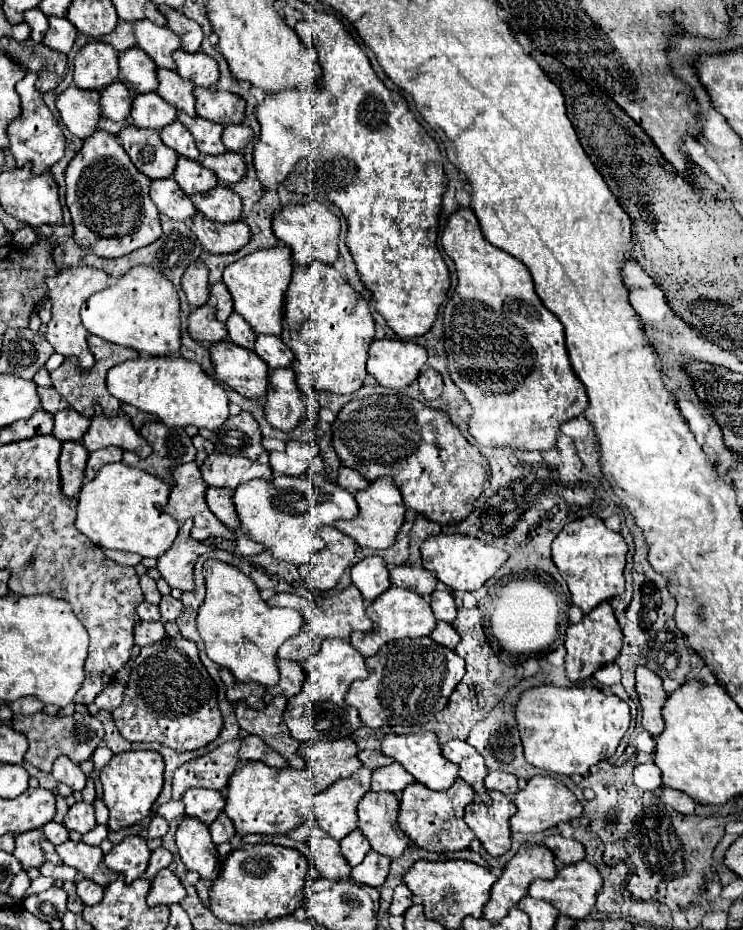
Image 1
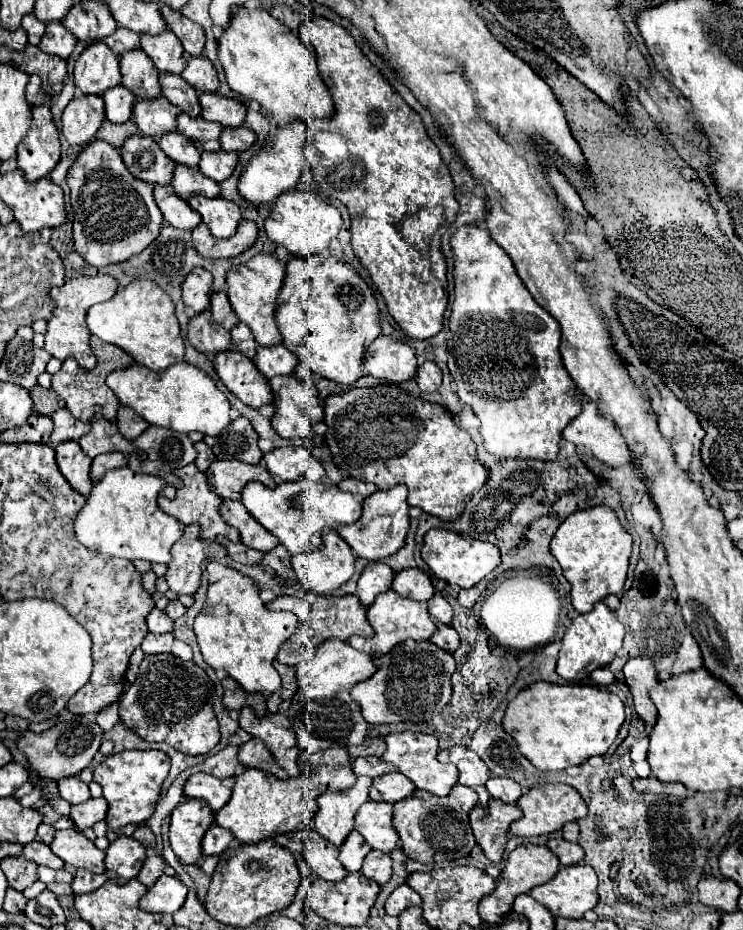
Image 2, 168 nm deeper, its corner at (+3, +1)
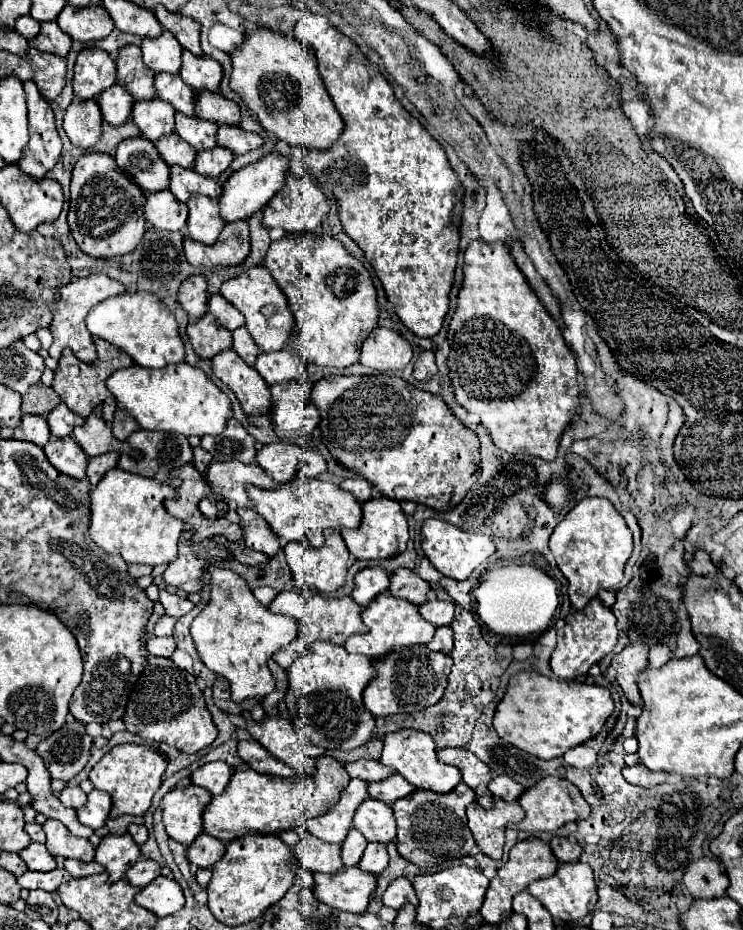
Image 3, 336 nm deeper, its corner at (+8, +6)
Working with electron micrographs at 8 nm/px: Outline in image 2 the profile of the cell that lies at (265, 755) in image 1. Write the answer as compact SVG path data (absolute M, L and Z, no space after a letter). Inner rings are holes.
M251 739L251 741L247 741L247 743L243 743L239 747L239 761L245 767L257 767L257 769L269 771L269 773L273 773L279 779L287 779L289 777L287 771L281 769L275 763L271 751L267 751L267 745L263 741L259 741L259 739Z

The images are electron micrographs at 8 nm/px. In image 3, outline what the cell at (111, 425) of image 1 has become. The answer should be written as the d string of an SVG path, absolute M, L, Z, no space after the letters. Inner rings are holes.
M90 414L84 422L84 426L78 426L72 434L72 438L82 446L82 450L92 458L106 452L128 452L128 442L116 440L112 430L106 426L106 422L98 414Z

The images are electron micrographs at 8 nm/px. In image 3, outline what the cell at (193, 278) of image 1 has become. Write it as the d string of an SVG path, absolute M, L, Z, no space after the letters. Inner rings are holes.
M202 274L192 276L182 282L178 292L178 302L190 316L190 320L198 320L206 314L208 308L208 290L206 290L206 278Z

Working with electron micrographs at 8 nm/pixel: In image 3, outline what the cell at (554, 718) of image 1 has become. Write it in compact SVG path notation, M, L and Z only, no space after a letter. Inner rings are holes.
M520 672L510 678L506 694L496 706L492 724L498 736L508 744L532 756L550 760L594 738L606 724L612 710L614 700L608 688L576 680L546 678L538 672Z

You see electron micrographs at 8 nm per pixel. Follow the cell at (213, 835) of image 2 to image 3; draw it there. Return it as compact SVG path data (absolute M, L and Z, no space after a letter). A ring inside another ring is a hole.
M200 834L190 846L188 846L188 862L196 864L198 868L212 868L226 852L226 844L208 836Z

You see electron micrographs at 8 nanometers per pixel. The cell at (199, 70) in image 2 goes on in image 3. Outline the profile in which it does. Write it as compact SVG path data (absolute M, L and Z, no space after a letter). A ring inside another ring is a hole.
M184 50L180 76L194 90L216 92L222 80L222 66L208 56L194 56Z

